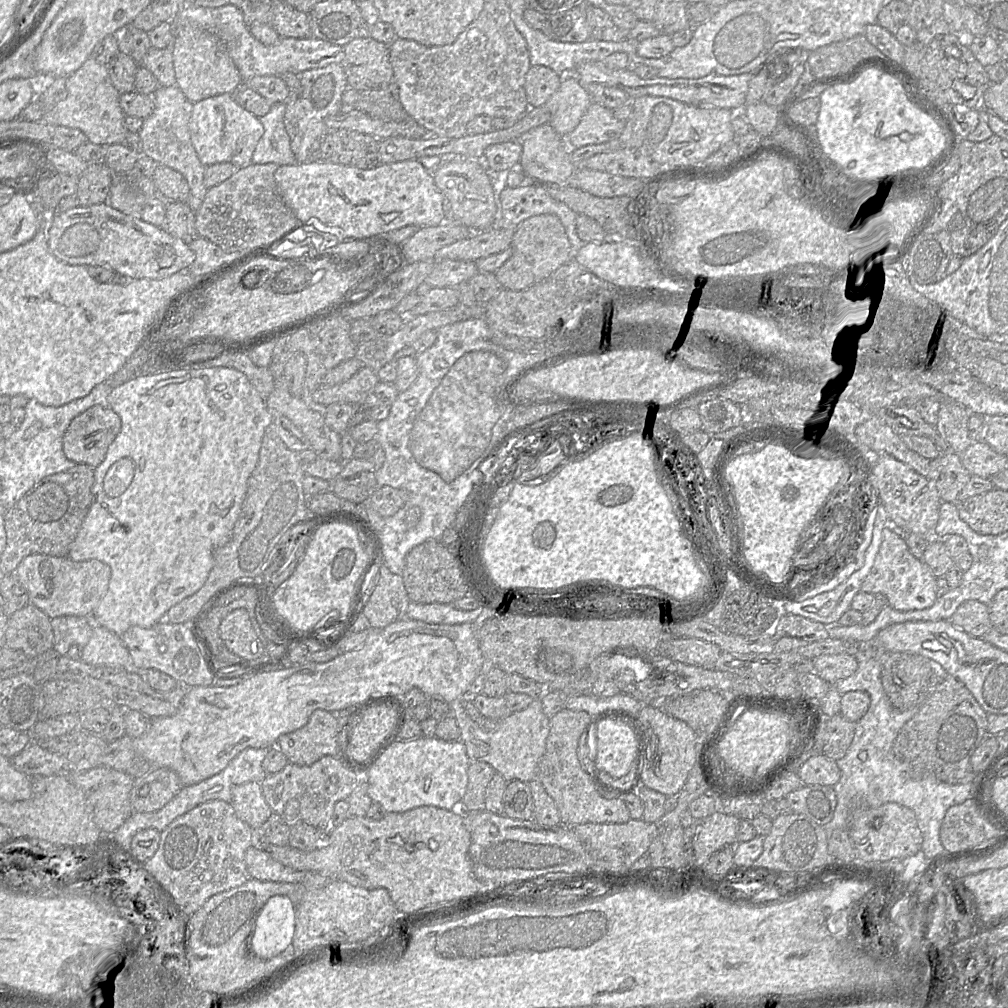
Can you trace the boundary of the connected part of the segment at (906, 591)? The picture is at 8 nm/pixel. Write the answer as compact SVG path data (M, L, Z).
M890 523L882 531L882 543L860 591L885 596L889 606L898 611L923 610L937 599L936 577L921 559L909 552L901 532Z

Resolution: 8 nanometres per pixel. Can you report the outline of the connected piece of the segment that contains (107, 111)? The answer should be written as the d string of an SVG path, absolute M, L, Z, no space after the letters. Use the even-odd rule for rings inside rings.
M89 57L79 69L67 77L66 88L66 98L47 110L42 119L36 122L45 122L51 125L79 129L86 135L88 142L94 144L109 146L112 144L127 143L127 135L129 134L129 131L125 127L125 114L120 107L120 93L114 87L105 64L100 64Z

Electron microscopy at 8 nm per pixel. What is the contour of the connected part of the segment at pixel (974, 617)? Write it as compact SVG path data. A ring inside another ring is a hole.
M976 600L963 602L949 621L956 628L979 638L992 628L989 607Z

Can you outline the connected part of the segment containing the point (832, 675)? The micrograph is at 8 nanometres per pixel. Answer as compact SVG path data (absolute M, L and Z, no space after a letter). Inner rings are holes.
M848 653L821 655L812 660L815 674L830 685L834 685L840 679L850 677L858 669L856 658Z

